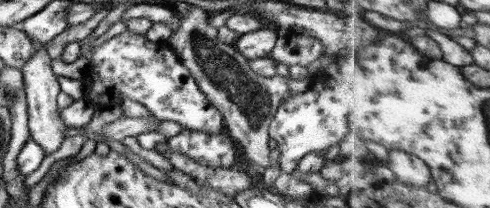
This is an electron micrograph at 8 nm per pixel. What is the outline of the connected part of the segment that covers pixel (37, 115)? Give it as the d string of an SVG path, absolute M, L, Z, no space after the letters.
M38 43L38 45L35 55L31 55L31 58L21 67L21 72L23 73L27 99L29 134L32 140L42 146L45 155L48 156L61 146L61 143L65 140L65 131L69 127L60 118L61 110L58 109L56 104L56 96L61 91L61 85L57 75L52 72L50 67L51 57L44 49L44 44Z

